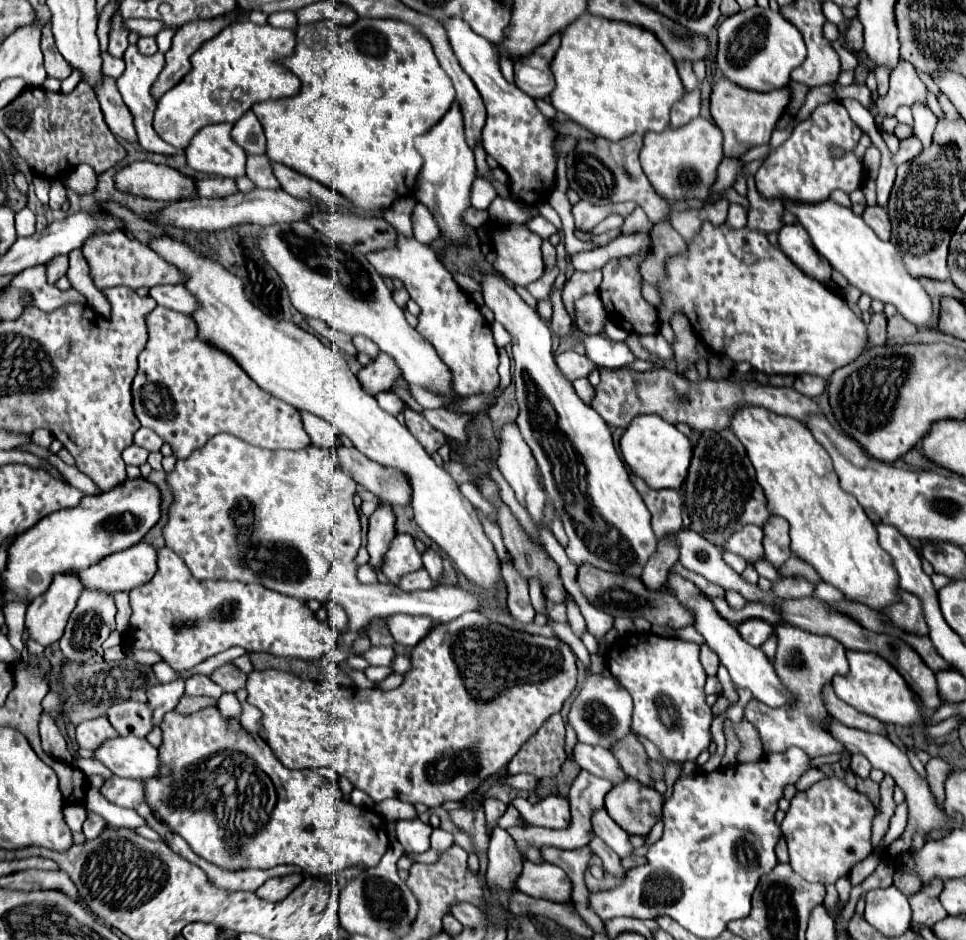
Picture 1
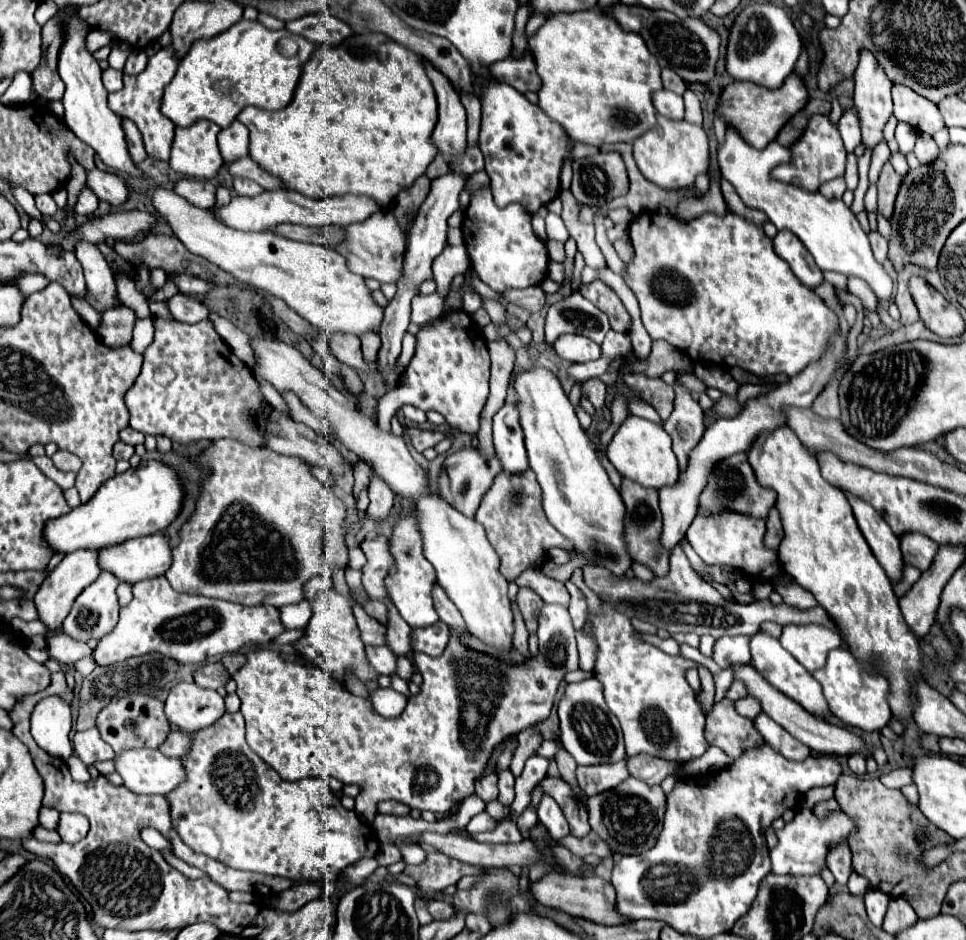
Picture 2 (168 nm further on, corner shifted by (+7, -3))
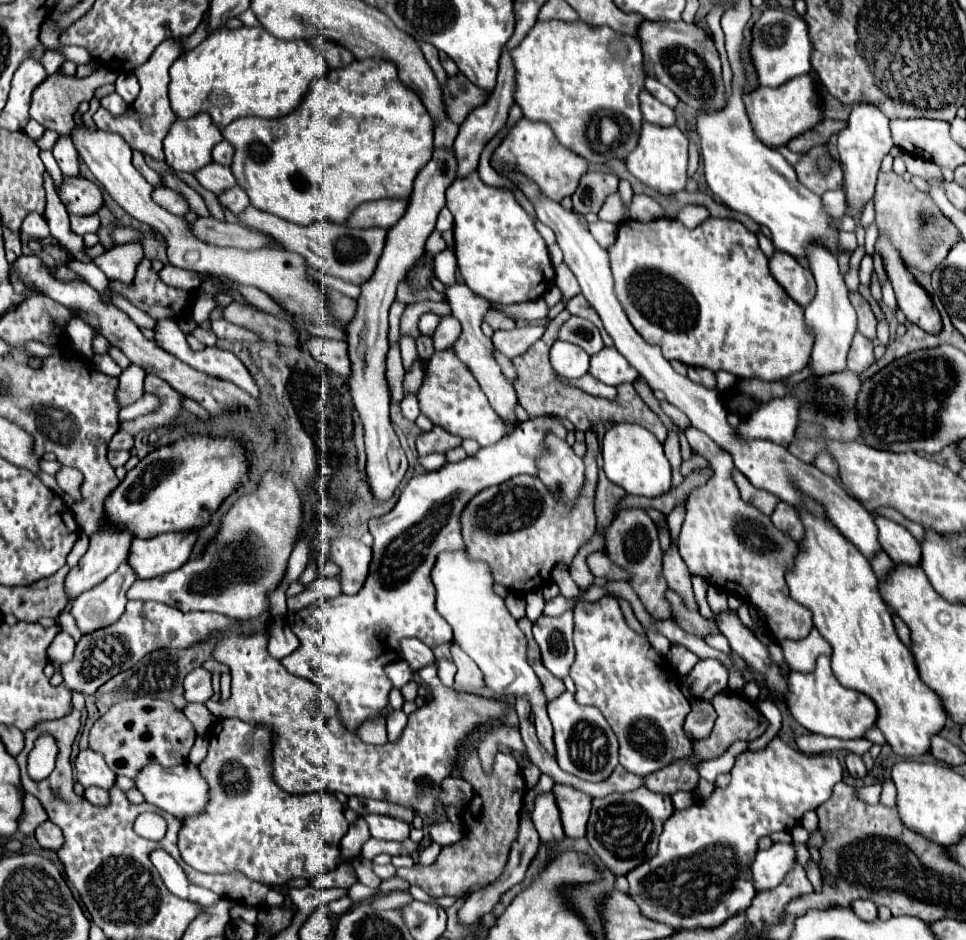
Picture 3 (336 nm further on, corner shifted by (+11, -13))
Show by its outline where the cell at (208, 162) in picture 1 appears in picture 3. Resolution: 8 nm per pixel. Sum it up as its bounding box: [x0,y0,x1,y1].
[163,113,223,173]

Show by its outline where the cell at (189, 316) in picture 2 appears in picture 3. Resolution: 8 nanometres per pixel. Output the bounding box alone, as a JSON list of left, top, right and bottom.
[193,327,217,347]

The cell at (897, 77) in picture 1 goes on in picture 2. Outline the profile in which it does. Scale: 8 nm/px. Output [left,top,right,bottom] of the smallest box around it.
[893,85,945,135]

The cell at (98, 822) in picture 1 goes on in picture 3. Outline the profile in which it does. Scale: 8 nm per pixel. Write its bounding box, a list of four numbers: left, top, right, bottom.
[35,821,65,849]

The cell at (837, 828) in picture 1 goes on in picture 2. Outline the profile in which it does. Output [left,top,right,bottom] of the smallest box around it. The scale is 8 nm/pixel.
[771,805,855,875]

